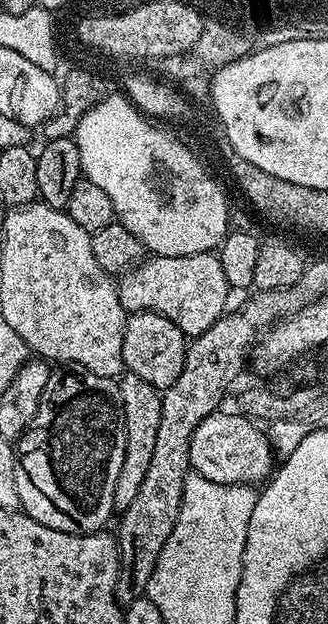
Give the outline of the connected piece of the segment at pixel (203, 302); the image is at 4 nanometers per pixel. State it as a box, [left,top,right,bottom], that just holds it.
[117,252,232,339]

